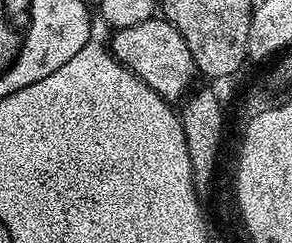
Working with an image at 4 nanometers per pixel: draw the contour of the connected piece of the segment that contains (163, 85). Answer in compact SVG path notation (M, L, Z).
M152 16L131 27L114 29L111 35L113 57L128 66L133 74L139 76L139 80L143 80L143 84L147 84L147 88L154 90L165 102L180 103L190 93L194 85L193 78L197 74L191 48L187 48L187 40L183 40L183 36L179 36L177 29L165 21L164 17Z

